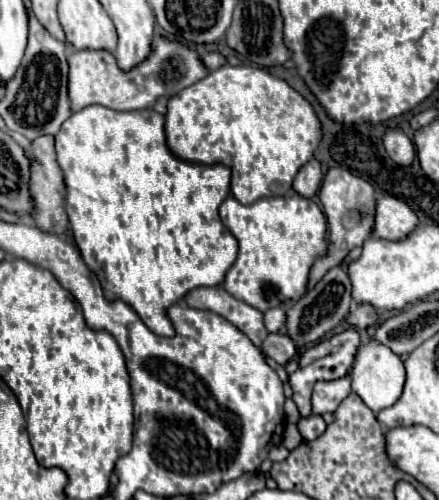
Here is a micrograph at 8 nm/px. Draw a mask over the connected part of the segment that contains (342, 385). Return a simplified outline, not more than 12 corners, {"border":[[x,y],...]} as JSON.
{"border":[[350,373],[318,381],[312,413],[334,413],[350,395]]}

